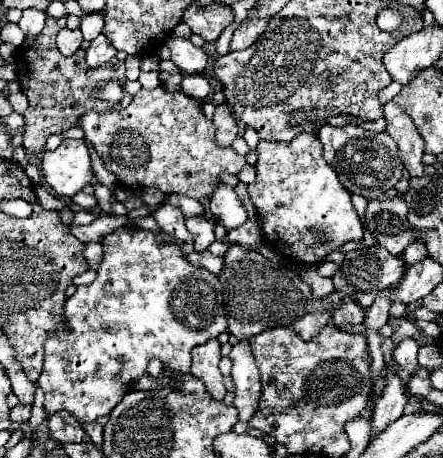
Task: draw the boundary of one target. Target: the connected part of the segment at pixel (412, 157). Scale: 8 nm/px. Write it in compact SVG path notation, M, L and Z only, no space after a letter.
M388 101L384 105L384 117L388 121L386 133L390 133L390 137L398 143L398 151L400 151L406 171L410 173L410 177L422 177L422 173L426 169L426 165L422 161L424 139L420 137L412 119L394 101Z

